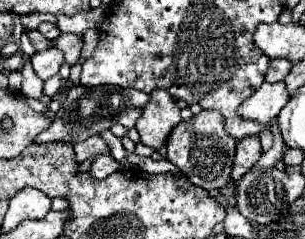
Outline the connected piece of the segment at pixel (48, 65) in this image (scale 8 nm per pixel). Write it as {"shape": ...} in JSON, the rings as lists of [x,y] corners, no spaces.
{"shape":[[[49,47],[45,51],[39,51],[31,57],[33,63],[33,71],[37,73],[39,79],[47,81],[49,77],[53,77],[55,73],[59,73],[59,67],[63,65],[63,53],[57,47]]]}

